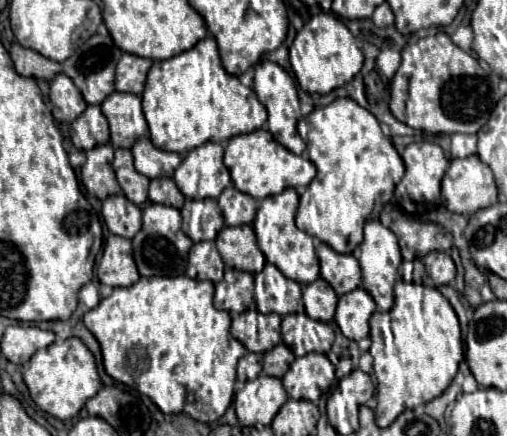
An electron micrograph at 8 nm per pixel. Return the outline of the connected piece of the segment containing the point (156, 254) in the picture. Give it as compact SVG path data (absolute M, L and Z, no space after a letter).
M150 203L142 211L144 225L140 233L132 239L134 261L138 265L138 273L142 277L178 277L186 273L186 257L192 247L190 237L186 237L180 229L180 211L168 205Z

